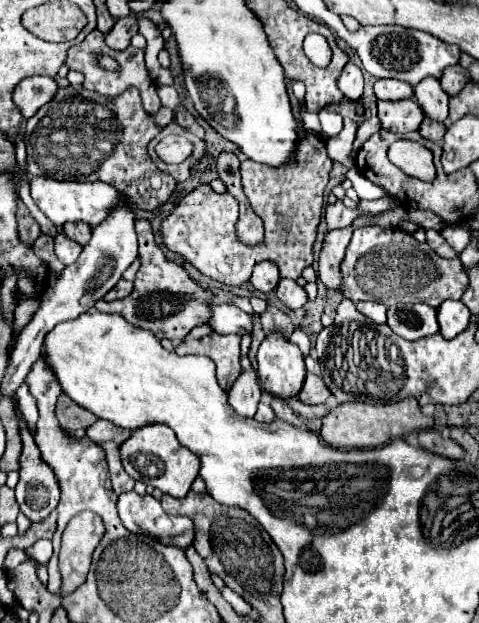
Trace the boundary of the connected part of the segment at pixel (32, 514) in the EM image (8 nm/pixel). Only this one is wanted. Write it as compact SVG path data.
M16 406L16 413L18 416L18 425L20 425L20 435L22 435L22 443L24 443L24 449L22 449L22 455L20 455L20 481L16 485L16 501L22 509L22 513L32 521L32 523L38 523L40 519L46 519L50 515L52 509L56 509L58 505L58 499L60 499L60 489L58 489L58 483L56 483L56 477L52 473L52 469L40 459L40 451L34 443L34 437L32 437L32 431L28 429L22 413L20 413Z

